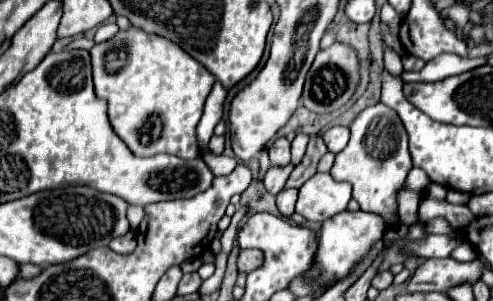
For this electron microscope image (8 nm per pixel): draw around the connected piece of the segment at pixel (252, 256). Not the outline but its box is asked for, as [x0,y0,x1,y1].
[237,250,263,274]

